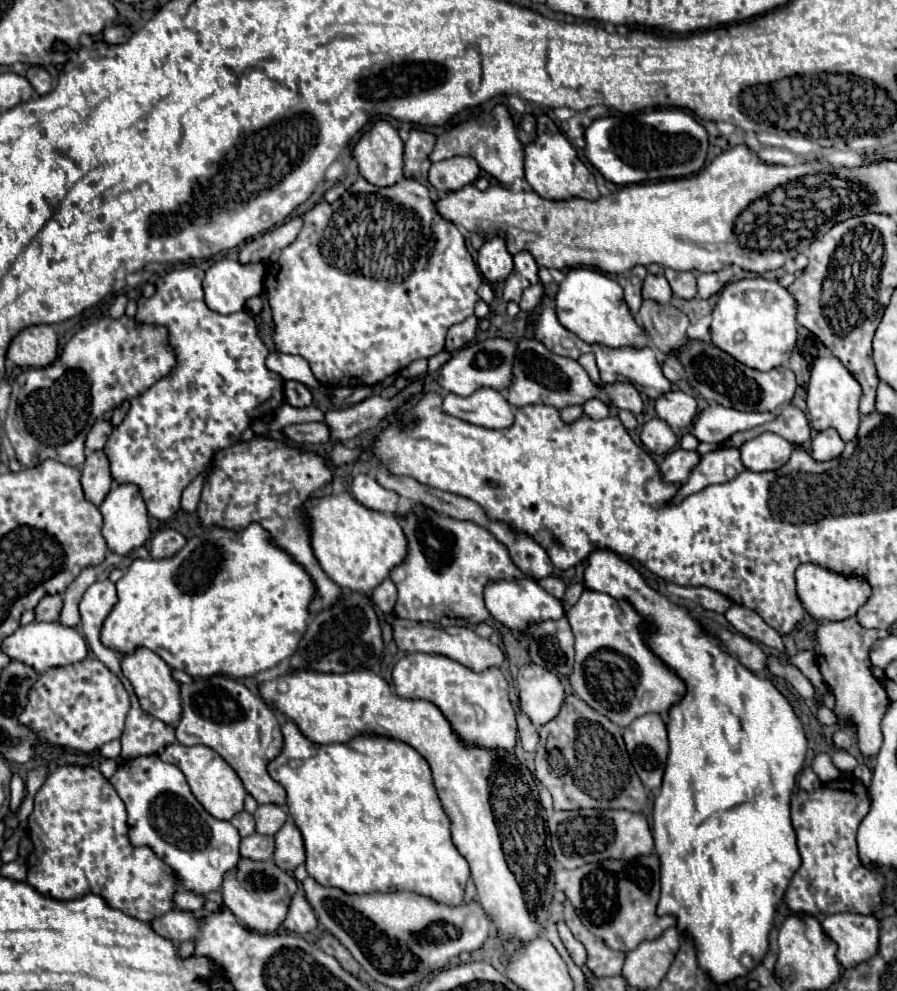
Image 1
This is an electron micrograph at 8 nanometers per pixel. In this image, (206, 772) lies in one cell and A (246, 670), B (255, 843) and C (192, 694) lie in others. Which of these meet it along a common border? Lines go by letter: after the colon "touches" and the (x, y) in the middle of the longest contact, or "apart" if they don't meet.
A: apart
B: apart
C: touches (221, 758)

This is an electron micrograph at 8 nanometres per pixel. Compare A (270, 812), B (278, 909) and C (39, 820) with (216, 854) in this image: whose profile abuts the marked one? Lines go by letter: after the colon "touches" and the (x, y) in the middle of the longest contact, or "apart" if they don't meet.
A: apart
B: touches (227, 871)
C: touches (142, 845)

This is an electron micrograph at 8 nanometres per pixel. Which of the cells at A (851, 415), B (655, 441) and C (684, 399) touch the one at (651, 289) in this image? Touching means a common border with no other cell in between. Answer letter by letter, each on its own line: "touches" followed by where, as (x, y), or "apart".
A: apart
B: apart
C: apart

